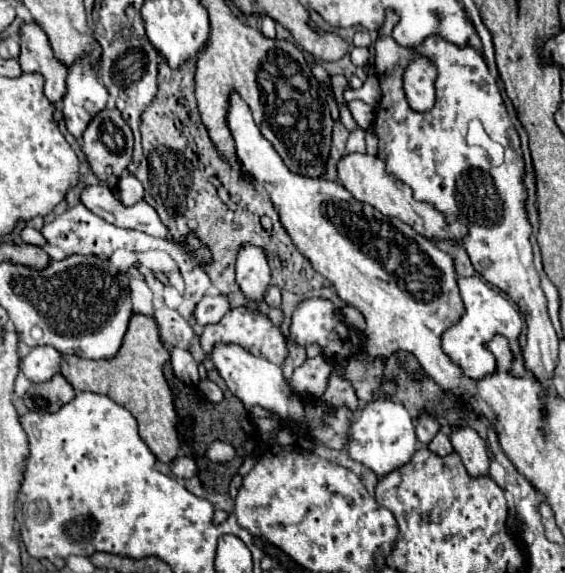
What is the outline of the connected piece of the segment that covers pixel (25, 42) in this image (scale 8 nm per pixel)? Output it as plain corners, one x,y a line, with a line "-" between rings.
24,21
20,27
18,63
24,73
38,71
44,75
44,93
50,103
58,103
66,93
66,65
58,61
50,49
48,37
36,21

